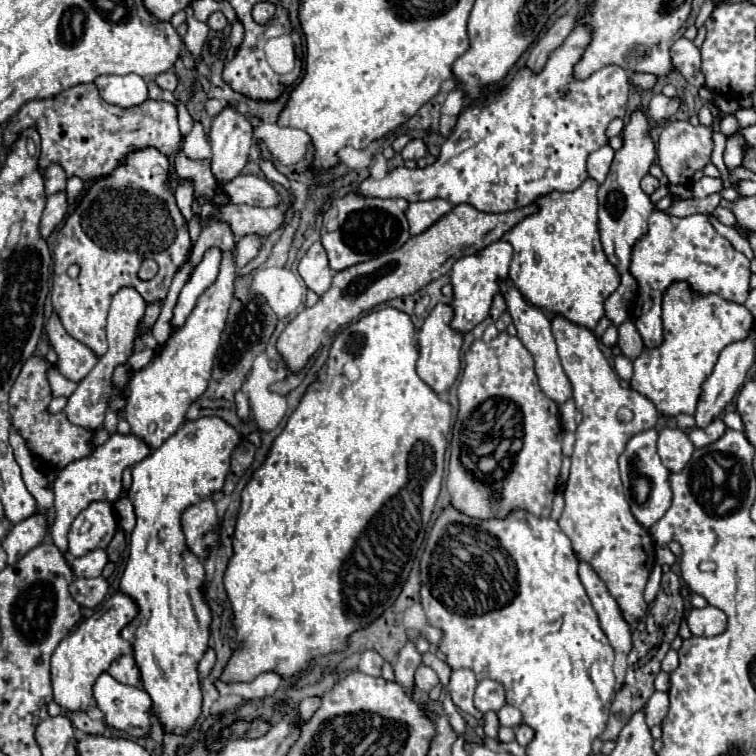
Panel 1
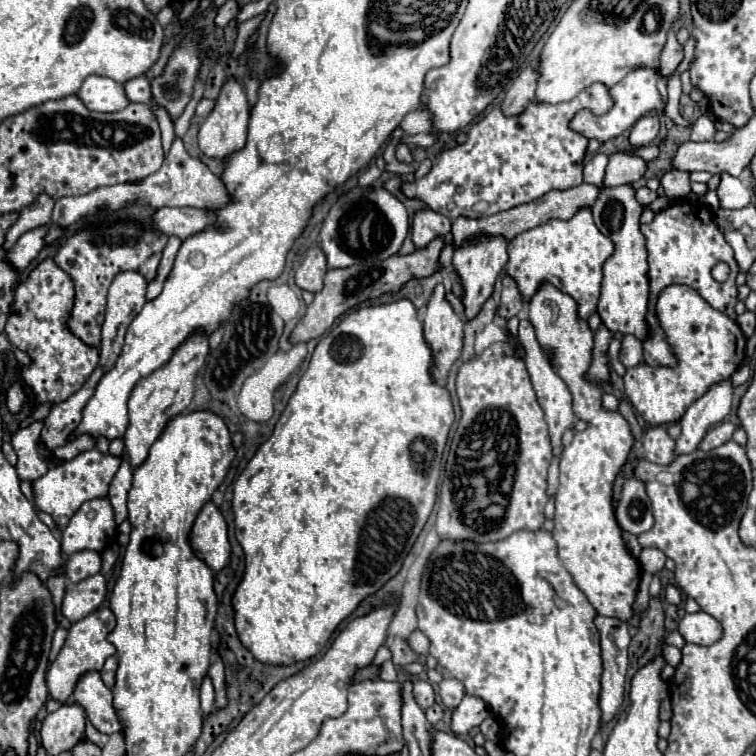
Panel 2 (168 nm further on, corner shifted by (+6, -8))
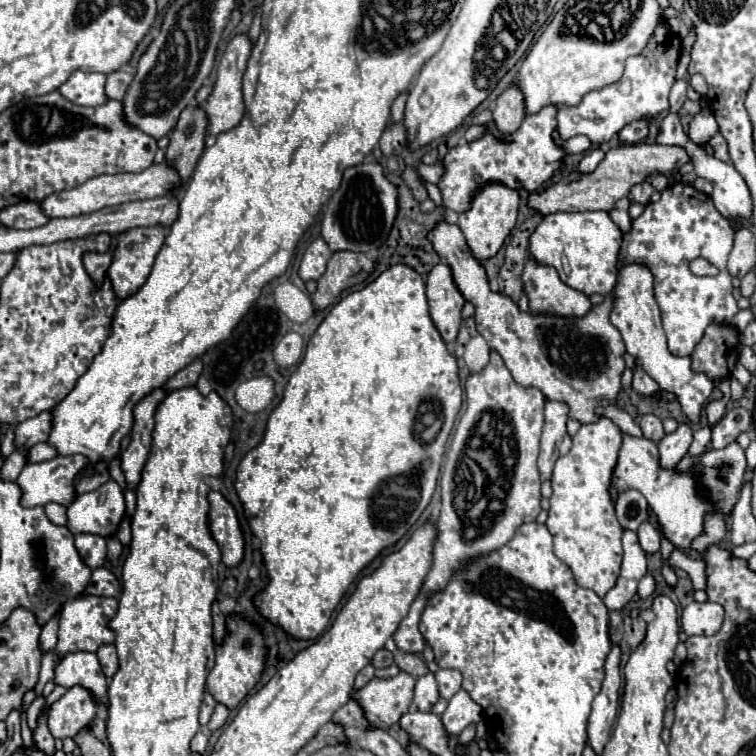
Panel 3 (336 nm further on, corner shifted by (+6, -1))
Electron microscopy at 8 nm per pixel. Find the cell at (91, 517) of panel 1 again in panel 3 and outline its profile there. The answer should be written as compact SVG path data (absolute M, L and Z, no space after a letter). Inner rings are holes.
M108 480L98 490L78 496L68 506L68 530L72 534L116 534L126 512L124 490L114 480Z

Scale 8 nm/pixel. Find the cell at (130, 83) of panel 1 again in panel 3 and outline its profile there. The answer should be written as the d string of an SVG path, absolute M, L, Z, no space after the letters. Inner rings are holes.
M72 72L70 78L58 88L58 92L78 106L100 106L102 102L106 102L106 94L102 94L104 84L104 74Z

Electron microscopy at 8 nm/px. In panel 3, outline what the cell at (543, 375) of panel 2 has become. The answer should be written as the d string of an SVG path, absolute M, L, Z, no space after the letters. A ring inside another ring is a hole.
M546 400L546 420L540 440L540 456L538 456L538 470L540 480L550 480L554 462L558 460L558 446L566 434L568 422L568 406L562 402Z

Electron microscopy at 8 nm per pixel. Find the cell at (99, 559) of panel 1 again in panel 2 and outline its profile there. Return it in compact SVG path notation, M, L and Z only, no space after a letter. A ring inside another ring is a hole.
M94 551L74 553L64 567L64 573L72 583L80 583L86 577L96 575L98 571L100 571L100 555Z

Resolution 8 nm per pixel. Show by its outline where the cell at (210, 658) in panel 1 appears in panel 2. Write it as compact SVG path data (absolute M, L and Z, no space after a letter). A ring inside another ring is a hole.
M206 675L202 685L200 685L200 701L202 701L202 711L204 715L208 715L214 709L214 687L212 687L212 679Z

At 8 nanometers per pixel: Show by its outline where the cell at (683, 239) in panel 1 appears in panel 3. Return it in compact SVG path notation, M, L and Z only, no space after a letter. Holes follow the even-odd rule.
M676 182L670 184L664 192L662 198L658 202L650 202L646 204L646 210L642 212L640 218L632 220L632 228L624 234L622 240L622 248L620 248L620 256L624 258L624 262L636 262L646 266L652 276L654 276L654 294L660 306L660 314L662 314L662 326L668 338L668 350L676 356L686 356L692 354L692 350L696 348L696 344L702 340L704 330L716 322L716 324L730 324L734 314L738 312L738 304L732 296L732 278L726 270L726 260L728 254L732 250L734 244L734 230L730 230L726 218L722 218L722 214L718 214L718 210L714 210L714 204L710 202L710 196L698 192L692 184L684 184L684 182ZM694 258L706 258L708 262L712 262L720 272L716 276L696 276L690 272L688 264Z

